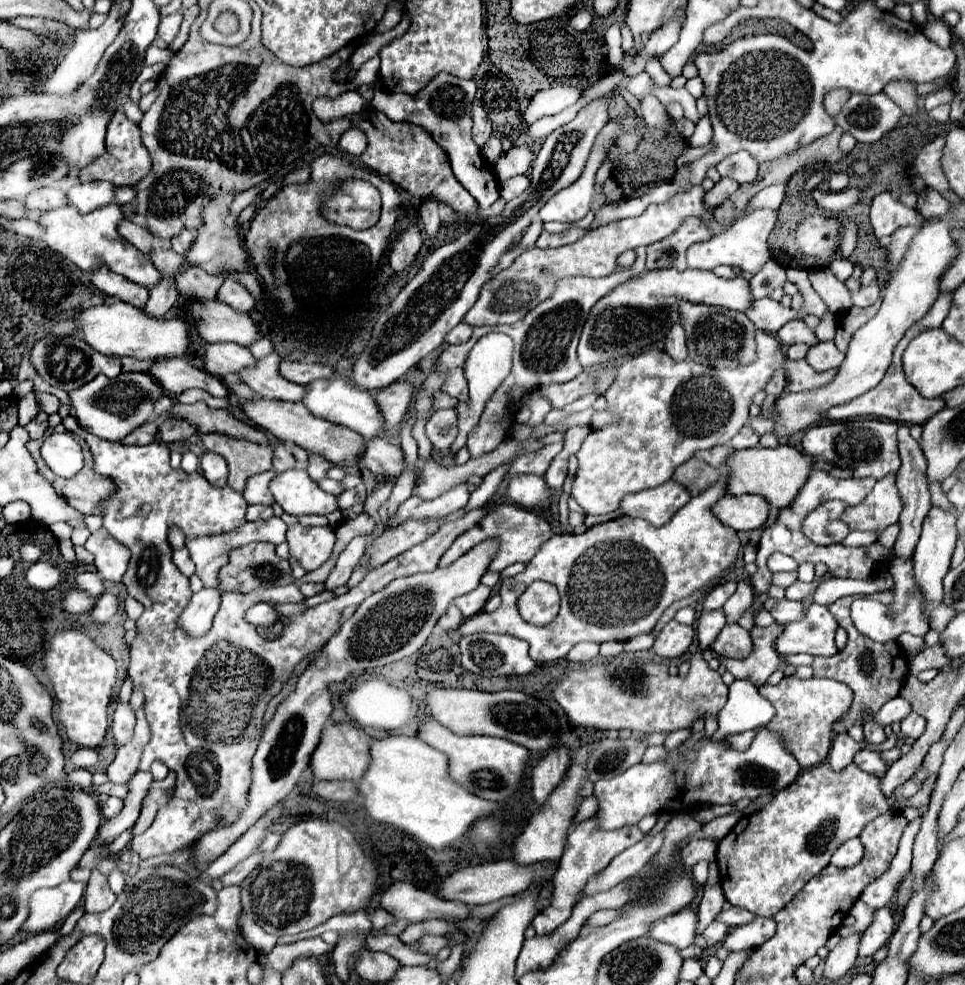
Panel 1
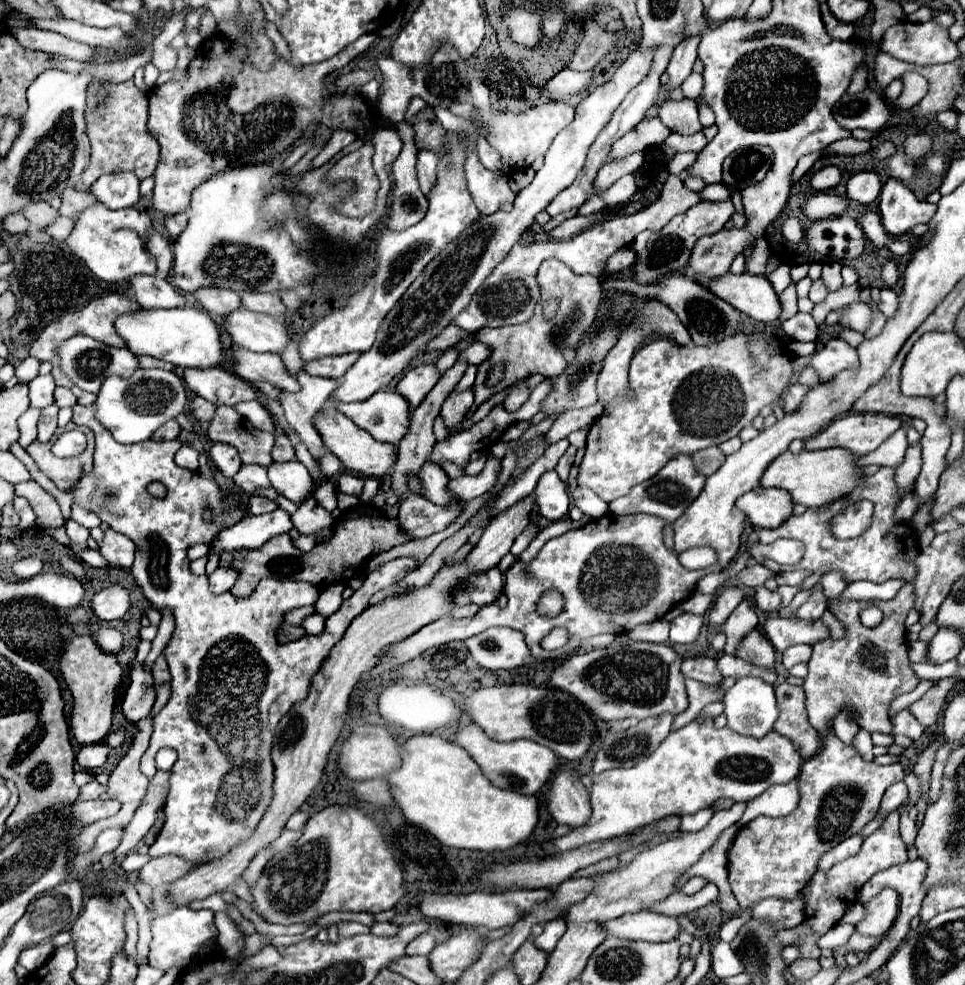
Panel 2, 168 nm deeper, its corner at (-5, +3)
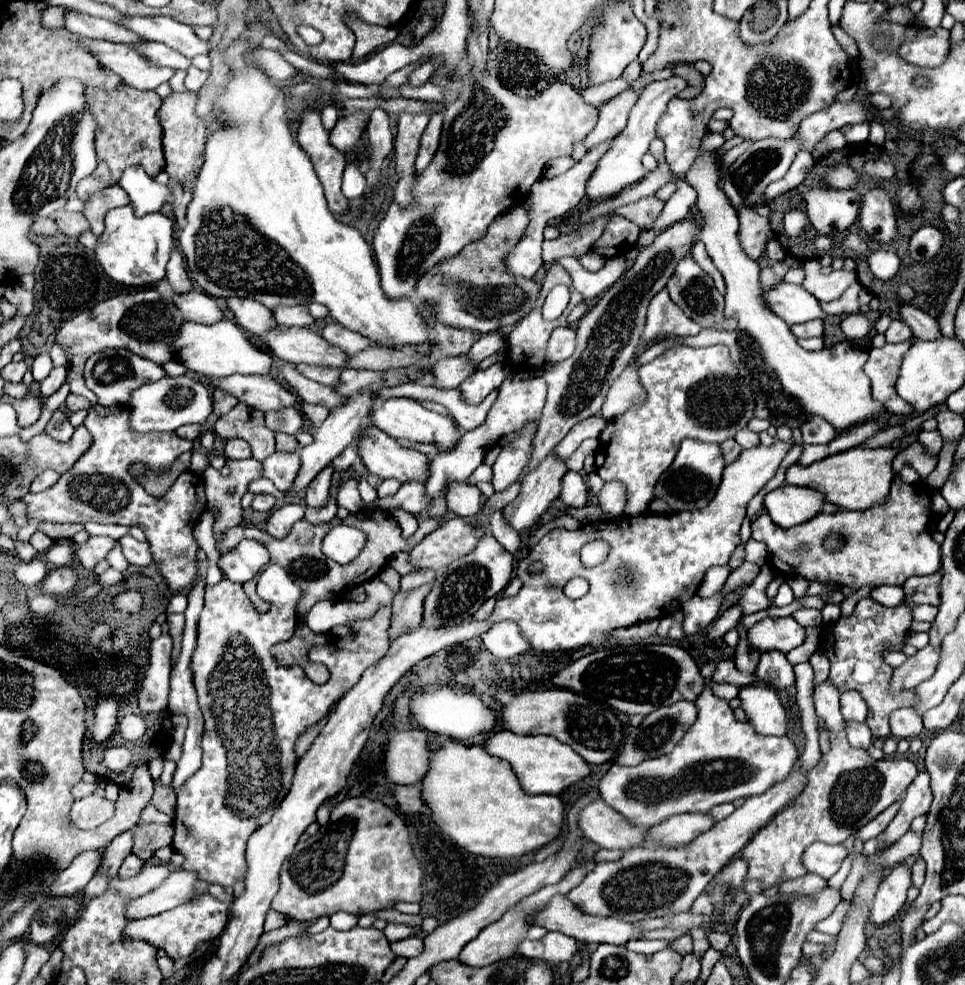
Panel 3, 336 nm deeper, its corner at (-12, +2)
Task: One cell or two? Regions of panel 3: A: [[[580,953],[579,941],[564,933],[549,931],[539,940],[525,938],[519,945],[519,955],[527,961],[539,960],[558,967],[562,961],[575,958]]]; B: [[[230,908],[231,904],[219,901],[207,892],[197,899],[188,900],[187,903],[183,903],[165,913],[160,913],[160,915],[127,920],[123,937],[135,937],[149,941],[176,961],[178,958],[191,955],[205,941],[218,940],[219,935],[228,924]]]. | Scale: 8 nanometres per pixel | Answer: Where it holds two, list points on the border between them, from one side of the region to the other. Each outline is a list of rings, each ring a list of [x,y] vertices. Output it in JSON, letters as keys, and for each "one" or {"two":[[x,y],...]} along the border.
{"A":"one","B":"one"}

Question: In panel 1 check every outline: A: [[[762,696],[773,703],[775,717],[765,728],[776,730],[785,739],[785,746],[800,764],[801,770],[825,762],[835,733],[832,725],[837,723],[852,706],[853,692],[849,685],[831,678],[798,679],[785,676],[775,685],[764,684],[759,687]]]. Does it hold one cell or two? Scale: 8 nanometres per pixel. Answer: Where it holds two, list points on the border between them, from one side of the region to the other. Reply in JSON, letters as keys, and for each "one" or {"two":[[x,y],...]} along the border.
{"A":"one"}

